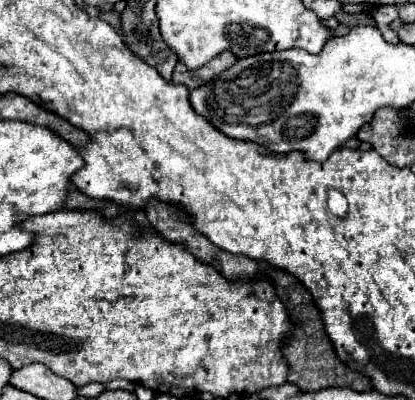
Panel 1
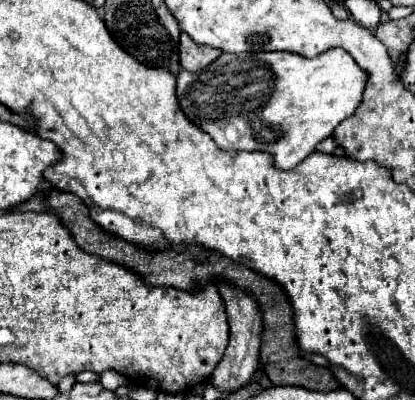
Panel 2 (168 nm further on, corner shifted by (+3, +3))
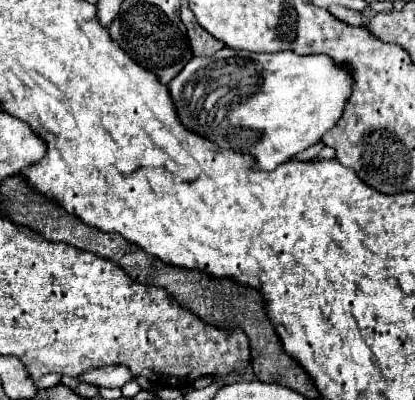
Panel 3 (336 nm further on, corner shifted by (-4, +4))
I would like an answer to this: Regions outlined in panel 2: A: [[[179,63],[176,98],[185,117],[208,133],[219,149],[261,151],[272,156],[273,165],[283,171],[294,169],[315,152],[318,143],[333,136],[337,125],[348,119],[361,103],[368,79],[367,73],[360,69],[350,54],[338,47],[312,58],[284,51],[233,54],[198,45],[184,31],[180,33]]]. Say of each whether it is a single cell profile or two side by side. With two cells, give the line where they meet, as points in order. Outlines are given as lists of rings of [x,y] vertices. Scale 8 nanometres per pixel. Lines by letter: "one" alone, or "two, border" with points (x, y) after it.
A: two, border (223, 52), (196, 72), (191, 72), (184, 68), (181, 69)

